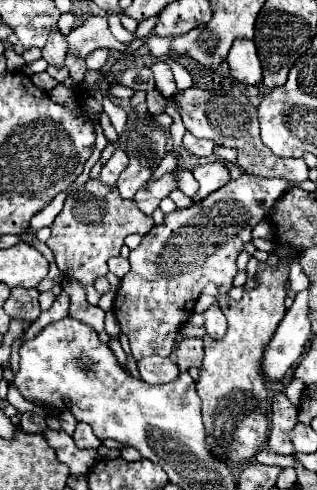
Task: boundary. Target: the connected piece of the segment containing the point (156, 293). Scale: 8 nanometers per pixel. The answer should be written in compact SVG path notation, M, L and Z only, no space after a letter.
M244 173L240 179L230 181L222 189L210 193L206 199L192 203L188 209L176 209L168 213L162 225L154 225L152 231L142 237L142 243L134 251L130 251L130 273L126 273L126 277L122 279L112 309L122 333L130 341L134 359L140 361L148 355L170 357L180 327L190 319L194 303L208 283L214 283L220 295L226 295L230 291L238 271L236 257L252 239L252 227L266 217L276 199L280 199L280 195L284 195L288 189L290 183L286 179L264 179Z

